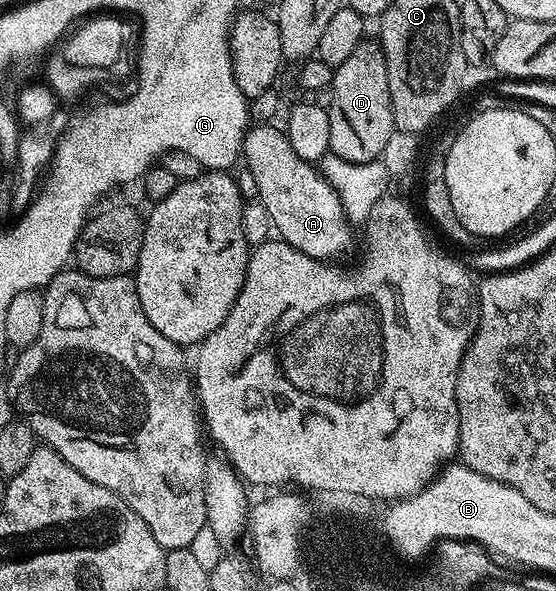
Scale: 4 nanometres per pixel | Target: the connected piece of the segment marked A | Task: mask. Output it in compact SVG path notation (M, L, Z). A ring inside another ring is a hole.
M251 126L242 142L244 167L254 181L257 202L268 213L270 226L283 243L313 259L341 260L338 258L348 254L354 243L355 231L344 213L342 199L315 164L296 157L296 149L292 149L285 130L276 128Z

